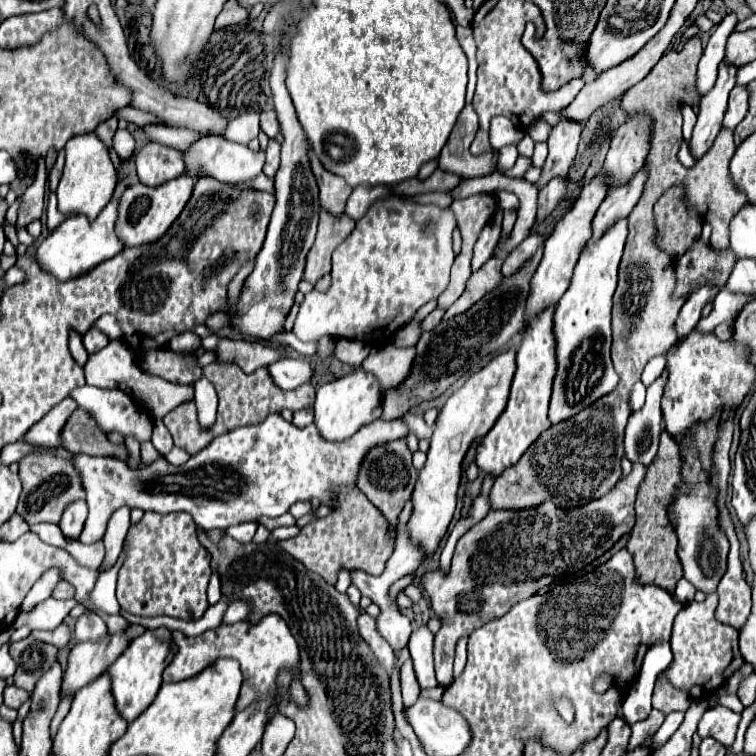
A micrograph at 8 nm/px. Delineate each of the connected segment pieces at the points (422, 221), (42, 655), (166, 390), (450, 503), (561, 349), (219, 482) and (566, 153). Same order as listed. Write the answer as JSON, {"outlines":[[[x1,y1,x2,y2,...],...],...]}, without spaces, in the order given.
{"outlines":[[[383,198,377,200,367,214,357,220,355,230,343,240,343,244,333,252,333,270,331,270,331,288,327,292,315,289,305,294,299,314,293,326,293,334,303,342,319,340,329,334,333,338,363,340,369,344,387,344,403,324,407,324,415,310,429,300,435,300,449,282,449,270,453,264,451,232,455,228,455,216,449,208,441,210,437,206,413,204,401,198]],[[27,636,19,642,9,644,9,654,17,662,13,684,31,692,35,686,35,680,43,672,47,672,47,666,51,666,51,660,57,658,57,648]],[[111,340,103,350,95,352,89,356,85,368,85,378,87,384,97,386,97,388,123,388,125,392,131,392,135,396,147,396,153,404,151,408,155,408,155,418,163,418,167,412,171,412,171,408,187,402,193,398,193,388,191,386,183,386,183,384,173,384,167,382,163,378,145,374,139,370,135,354,129,360,129,348,123,340]],[[515,348,495,356,485,368,475,372,455,394,449,396,445,406,439,410,435,430,431,436,431,446,427,452,427,462,421,468,415,490,411,494,413,514,405,526,411,536,411,542,423,548,423,560,427,560,437,550,443,534,447,532,447,526,455,512,463,456,471,442,475,438,481,440,503,412,503,406,507,404,509,398,513,374,515,374]],[[619,220,595,244,589,244,585,256,579,258,571,286,559,300,553,314,553,336,557,354,557,374,549,404,549,420,561,422,583,408,591,406,599,396,615,388,619,376,613,368,611,350,611,308,617,288,617,268,627,238,627,220]],[[275,412,261,424,235,428,217,436,183,466,173,466,165,458,159,458,147,468,129,468,123,460,113,456,75,454,71,462,81,476,89,506,79,542,93,544,101,540,111,514,121,506,157,514,183,510,189,512,203,530,229,528,261,516,277,518,299,500,309,502,317,498,321,504,333,506,341,486,357,486,357,476,367,452,379,444,399,440,407,436,407,432,401,420,373,420,345,442,327,442,315,432,313,424,297,428]],[[567,118,559,120,559,124,553,128,549,136,549,156,543,166,543,176,539,178,539,182,535,182,537,188,543,188,543,184,547,184,547,180,551,180,553,176,567,176,577,154,581,132,583,132,583,122]]]}

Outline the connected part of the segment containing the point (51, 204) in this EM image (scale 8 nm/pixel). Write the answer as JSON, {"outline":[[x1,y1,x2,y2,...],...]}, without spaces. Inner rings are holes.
{"outline":[[50,191,47,204,47,226,49,226,49,228,53,228,55,224,61,224,61,220,63,220,63,218,67,218,67,216,65,216,65,214,61,214,61,212,57,210,56,193]]}

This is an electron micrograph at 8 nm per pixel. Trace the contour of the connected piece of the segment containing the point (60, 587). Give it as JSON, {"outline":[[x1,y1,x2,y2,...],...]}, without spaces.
{"outline":[[59,582,53,590,53,598,59,598,59,600,69,600,69,598,75,598,75,586,69,584,69,582]]}

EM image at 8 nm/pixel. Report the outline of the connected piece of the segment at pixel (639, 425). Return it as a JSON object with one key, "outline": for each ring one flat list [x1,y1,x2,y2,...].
{"outline":[[663,370,663,374,647,388,647,402,641,410,637,410,627,424,625,430,625,456,635,464,651,464,655,458,657,446,659,446,659,434,663,430,661,420,661,396,663,386,667,382,669,372]]}

